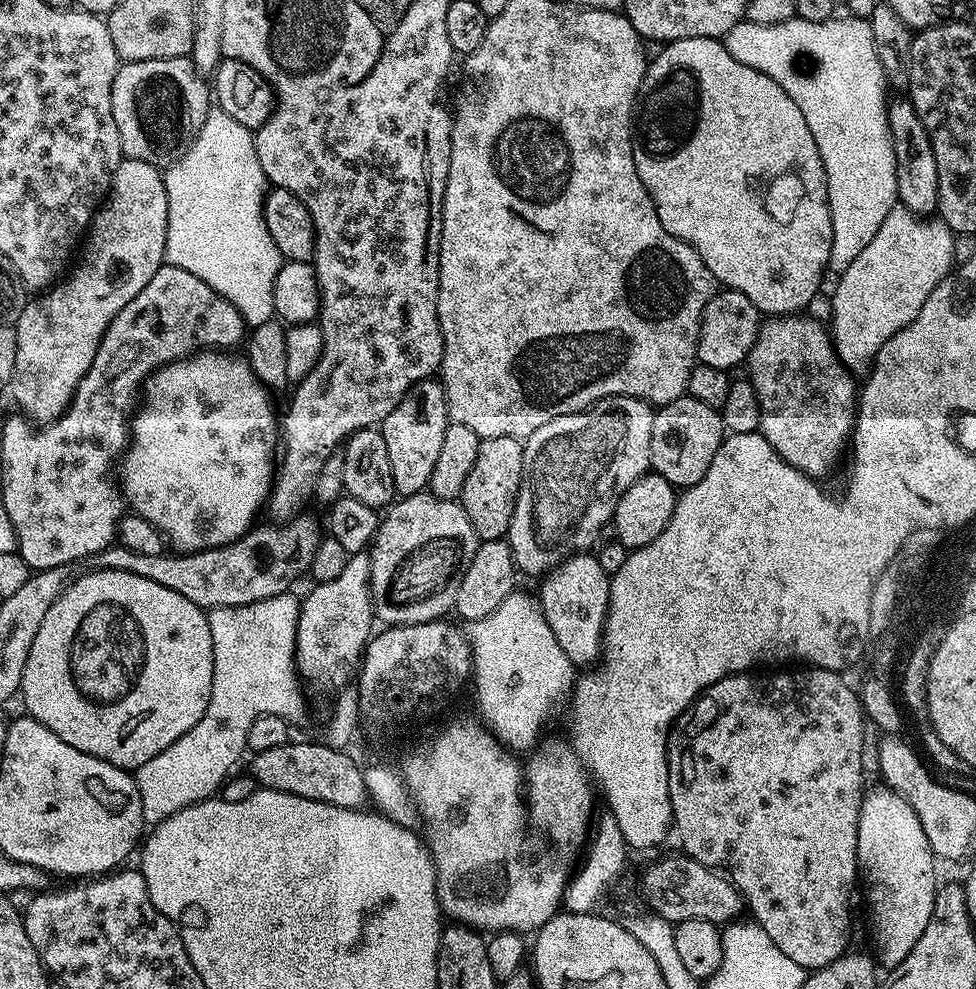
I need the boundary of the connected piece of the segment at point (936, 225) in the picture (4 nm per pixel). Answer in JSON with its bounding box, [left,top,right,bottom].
[832,206,954,374]

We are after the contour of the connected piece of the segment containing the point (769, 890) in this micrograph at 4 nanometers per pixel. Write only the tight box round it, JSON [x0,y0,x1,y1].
[668,666,866,970]

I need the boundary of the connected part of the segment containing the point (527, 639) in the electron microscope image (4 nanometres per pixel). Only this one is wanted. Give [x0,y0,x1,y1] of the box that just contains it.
[466,590,578,753]

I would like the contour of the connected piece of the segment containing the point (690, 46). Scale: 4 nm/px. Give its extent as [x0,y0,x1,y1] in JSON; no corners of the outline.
[636,38,832,317]

